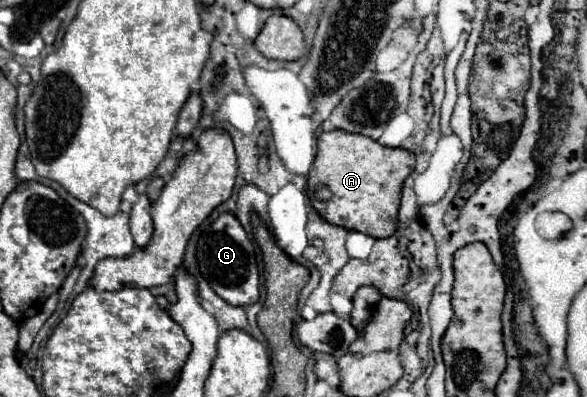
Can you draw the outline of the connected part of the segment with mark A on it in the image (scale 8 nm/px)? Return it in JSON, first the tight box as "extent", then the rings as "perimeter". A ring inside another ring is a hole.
{"extent":[306,131,414,237],"perimeter":[[[328,131],[318,137],[318,153],[308,171],[306,193],[310,205],[332,225],[366,233],[370,237],[390,237],[396,225],[396,213],[400,207],[400,191],[406,177],[412,173],[414,155],[406,149],[382,147],[378,141],[348,133]],[[318,185],[326,185],[332,193],[328,201],[316,197]]]}

